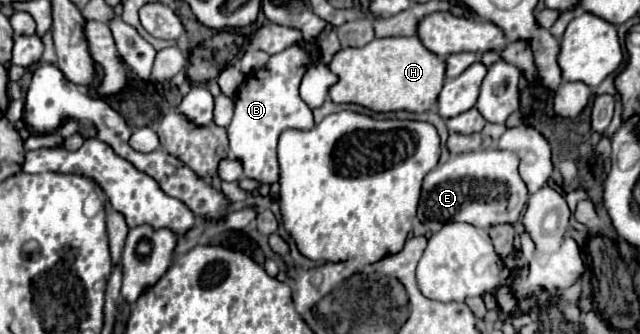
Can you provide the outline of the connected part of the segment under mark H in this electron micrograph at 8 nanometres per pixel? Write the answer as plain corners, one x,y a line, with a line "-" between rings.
417,36
375,38
361,48
341,48
329,62
337,82
329,88
335,104
359,104
377,112
423,112
435,102
445,80
445,62
429,52

